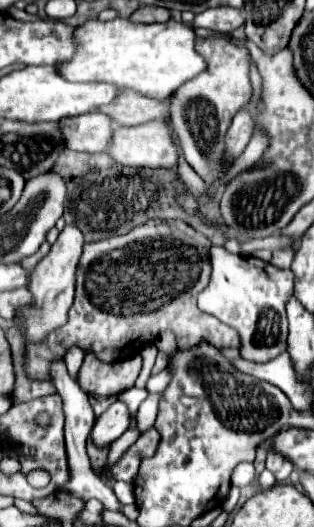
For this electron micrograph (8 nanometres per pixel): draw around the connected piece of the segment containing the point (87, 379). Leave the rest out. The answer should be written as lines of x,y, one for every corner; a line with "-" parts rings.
86,354
84,364
78,372
78,384
90,394
114,396
134,386
140,368
142,368
140,354
112,364
104,364
96,360
92,354

